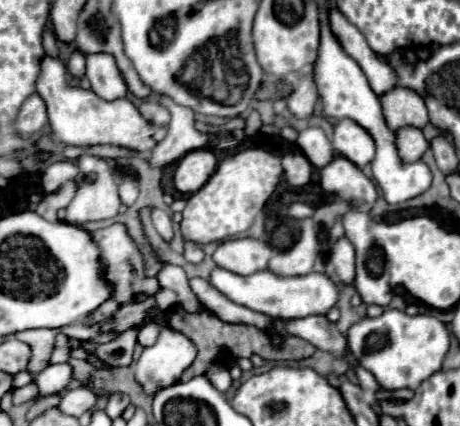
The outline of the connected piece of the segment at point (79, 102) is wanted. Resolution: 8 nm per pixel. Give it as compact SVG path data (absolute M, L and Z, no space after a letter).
M45 57L41 61L41 75L37 79L37 93L45 101L47 107L47 123L51 127L49 135L55 143L65 145L125 145L137 151L153 149L157 143L153 141L155 125L145 121L141 113L129 99L105 101L93 95L91 89L71 87L63 79L63 63L59 59Z

